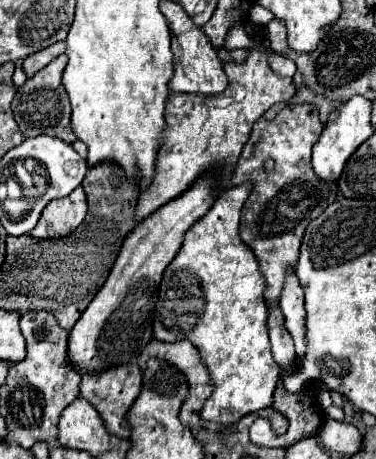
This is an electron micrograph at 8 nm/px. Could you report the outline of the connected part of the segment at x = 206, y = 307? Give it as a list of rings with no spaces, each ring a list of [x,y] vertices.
[[[251,183],[223,189],[215,205],[209,209],[209,213],[201,217],[187,231],[181,251],[163,273],[163,281],[159,287],[161,293],[153,323],[153,333],[159,341],[189,339],[191,343],[197,345],[201,359],[215,383],[215,391],[211,393],[211,399],[207,399],[207,403],[203,405],[201,415],[207,421],[217,421],[223,425],[237,423],[243,415],[269,407],[273,403],[273,391],[281,375],[279,365],[273,361],[269,343],[269,327],[267,327],[269,311],[263,297],[267,281],[259,271],[259,261],[255,253],[239,237],[239,215],[251,189],[253,189]]]

